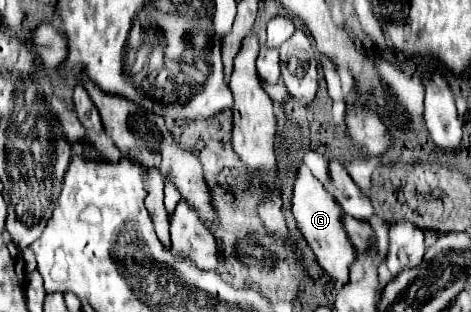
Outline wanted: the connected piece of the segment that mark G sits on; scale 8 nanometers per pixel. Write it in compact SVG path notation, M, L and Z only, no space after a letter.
M305 163L297 165L297 179L293 183L293 199L291 199L291 211L297 221L297 229L301 231L303 239L313 249L319 265L325 269L325 273L333 279L339 279L341 283L347 283L349 279L349 265L355 261L357 251L347 239L347 233L341 223L341 209L335 203L335 199L325 191L323 183L307 169Z

